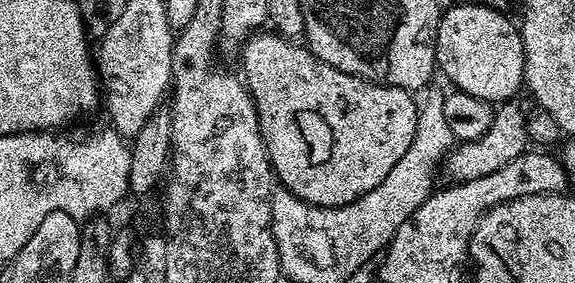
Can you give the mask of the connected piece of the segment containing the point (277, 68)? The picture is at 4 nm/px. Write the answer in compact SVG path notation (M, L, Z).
M258 32L247 38L241 47L243 70L241 73L244 75L246 88L254 101L260 132L266 145L266 154L270 157L270 164L277 181L285 189L292 191L300 200L311 202L313 206L346 206L348 203L356 201L357 198L364 197L368 192L372 192L372 188L380 185L384 176L388 176L388 172L392 172L392 168L396 168L396 160L400 160L400 156L404 156L404 152L408 152L408 148L416 136L416 120L420 106L417 101L414 103L415 95L399 86L382 86L378 82L369 82L366 78L357 78L348 72L340 72L336 68L332 68L332 64L324 64L324 60L317 58L305 45L294 40L287 40L277 32L262 33L266 32Z

